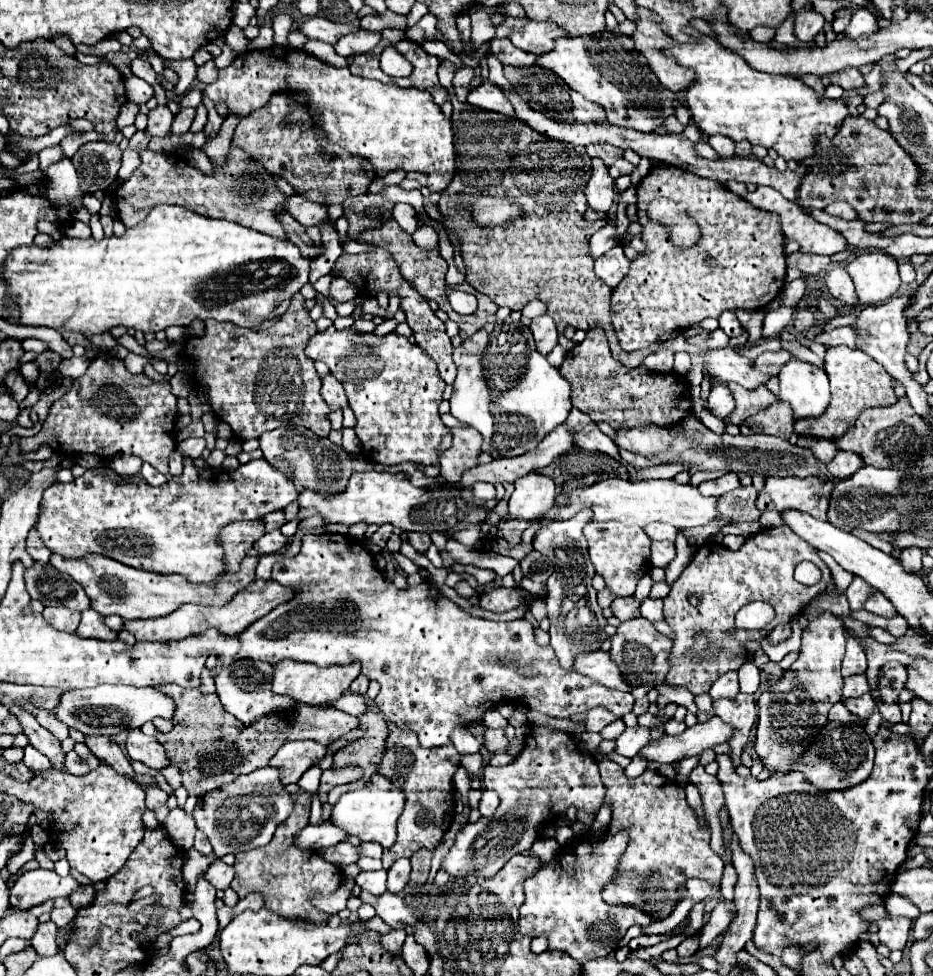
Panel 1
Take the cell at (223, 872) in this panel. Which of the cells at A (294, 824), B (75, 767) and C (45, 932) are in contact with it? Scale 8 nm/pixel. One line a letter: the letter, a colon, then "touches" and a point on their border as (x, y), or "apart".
A: touches (233, 876)
B: apart
C: apart

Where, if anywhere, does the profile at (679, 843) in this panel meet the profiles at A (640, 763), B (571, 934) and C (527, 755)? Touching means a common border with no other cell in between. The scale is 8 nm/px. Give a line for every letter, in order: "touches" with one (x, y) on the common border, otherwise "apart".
A: touches (630, 777)
B: touches (616, 875)
C: touches (600, 776)

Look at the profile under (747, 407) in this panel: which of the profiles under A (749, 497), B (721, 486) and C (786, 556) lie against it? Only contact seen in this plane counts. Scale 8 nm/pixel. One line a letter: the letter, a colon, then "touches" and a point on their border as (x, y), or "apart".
A: apart
B: apart
C: apart

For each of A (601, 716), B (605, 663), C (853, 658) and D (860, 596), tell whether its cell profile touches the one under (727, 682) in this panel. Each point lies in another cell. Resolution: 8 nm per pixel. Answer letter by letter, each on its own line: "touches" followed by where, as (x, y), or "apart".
A: apart
B: apart
C: apart
D: apart

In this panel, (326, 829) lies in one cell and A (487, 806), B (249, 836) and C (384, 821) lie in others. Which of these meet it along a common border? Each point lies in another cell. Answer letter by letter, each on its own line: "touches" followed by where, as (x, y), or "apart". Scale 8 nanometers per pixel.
A: apart
B: apart
C: touches (338, 826)

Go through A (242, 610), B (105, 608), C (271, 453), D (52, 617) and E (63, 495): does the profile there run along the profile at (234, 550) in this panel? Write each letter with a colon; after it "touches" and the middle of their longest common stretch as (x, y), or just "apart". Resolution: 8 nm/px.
A: apart
B: touches (238, 569)
C: apart
D: apart
E: touches (219, 532)

